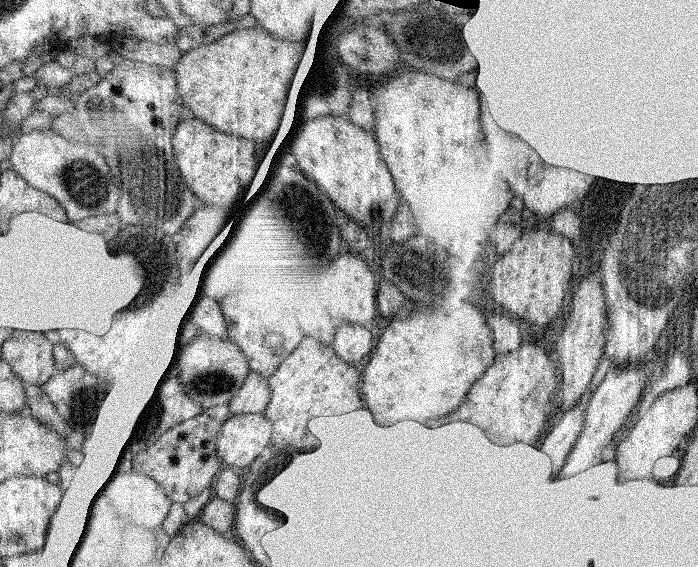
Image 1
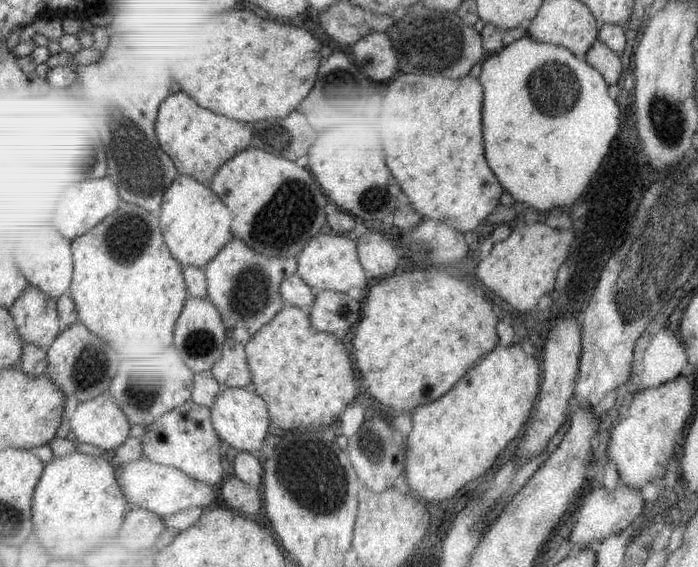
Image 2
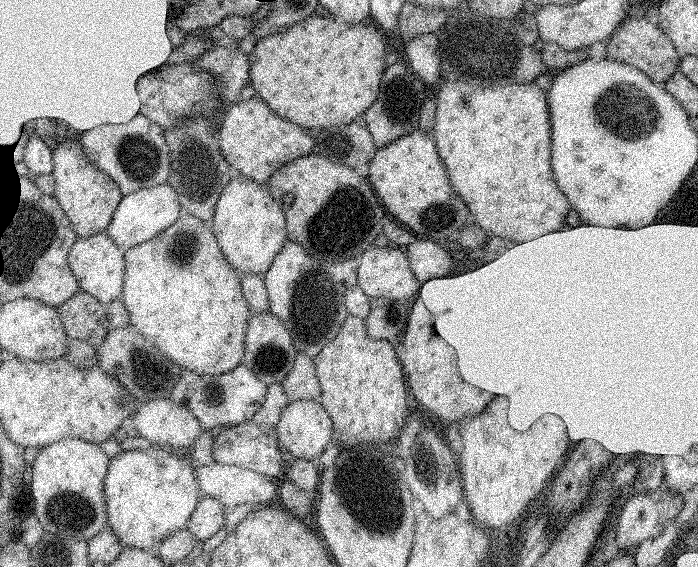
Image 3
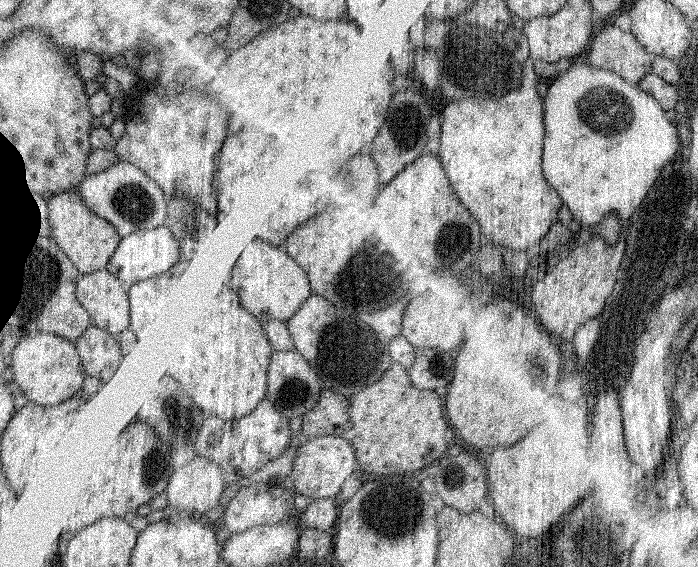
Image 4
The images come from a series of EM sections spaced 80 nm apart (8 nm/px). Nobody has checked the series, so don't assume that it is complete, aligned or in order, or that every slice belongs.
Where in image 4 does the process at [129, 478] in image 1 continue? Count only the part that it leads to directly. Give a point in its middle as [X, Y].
[261, 547]

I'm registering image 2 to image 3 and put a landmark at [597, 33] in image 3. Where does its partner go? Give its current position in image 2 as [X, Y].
[526, 12]

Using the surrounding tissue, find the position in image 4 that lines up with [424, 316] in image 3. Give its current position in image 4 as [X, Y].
[471, 368]

